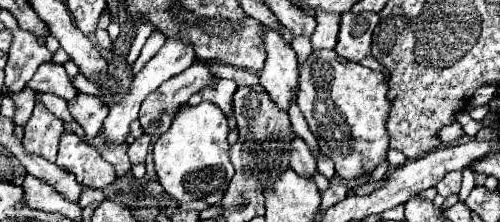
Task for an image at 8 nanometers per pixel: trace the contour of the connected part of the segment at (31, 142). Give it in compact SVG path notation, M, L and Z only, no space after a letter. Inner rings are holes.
M35 104L33 116L25 126L25 136L23 136L23 146L37 154L43 156L49 162L55 162L57 158L57 144L63 134L63 122L49 114L43 104Z

